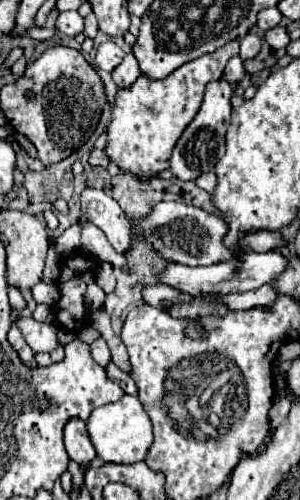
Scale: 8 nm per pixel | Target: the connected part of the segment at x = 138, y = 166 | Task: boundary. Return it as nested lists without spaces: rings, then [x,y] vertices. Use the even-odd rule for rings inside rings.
[[[231,40],[223,48],[179,66],[163,80],[153,82],[141,76],[129,90],[117,90],[115,106],[111,110],[111,124],[107,128],[109,140],[105,152],[121,168],[121,172],[127,172],[139,180],[151,180],[169,166],[175,142],[201,108],[205,86],[211,80],[219,80],[225,64],[237,54],[239,40]]]

